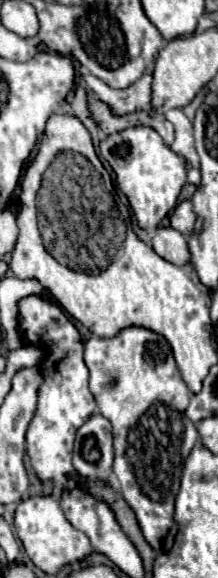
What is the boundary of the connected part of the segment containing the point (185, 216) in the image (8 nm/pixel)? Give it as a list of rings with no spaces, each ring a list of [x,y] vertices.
[[[192,200],[180,202],[174,210],[174,214],[170,216],[170,226],[174,230],[182,232],[184,236],[192,236],[194,224],[196,224],[196,214],[194,214],[194,208],[192,208]]]

